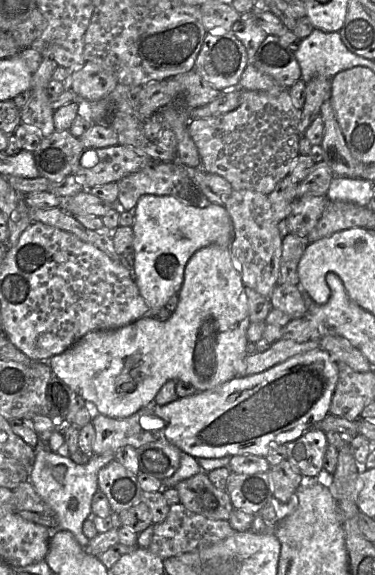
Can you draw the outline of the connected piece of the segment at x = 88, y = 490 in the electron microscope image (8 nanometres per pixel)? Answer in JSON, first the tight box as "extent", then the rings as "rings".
{"extent":[28,434,114,548],"rings":[[[38,434],[38,442],[34,447],[34,453],[35,461],[30,467],[28,481],[33,484],[36,492],[57,517],[56,528],[50,529],[51,533],[56,530],[70,531],[78,543],[86,548],[89,539],[83,533],[83,524],[93,516],[91,504],[94,494],[99,490],[98,473],[104,466],[114,460],[114,452],[106,452],[100,455],[93,454],[87,464],[77,464],[70,457],[64,457],[51,451],[48,444]]]}

